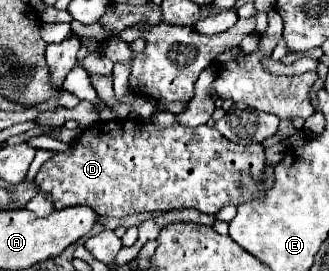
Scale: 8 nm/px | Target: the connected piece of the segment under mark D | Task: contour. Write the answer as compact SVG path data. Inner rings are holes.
M134 119L98 121L74 141L70 151L46 161L36 173L36 183L40 191L52 195L54 209L86 205L94 209L98 222L182 207L214 215L224 203L238 205L264 193L256 183L266 165L262 151L258 143L232 143L208 125L158 129Z

